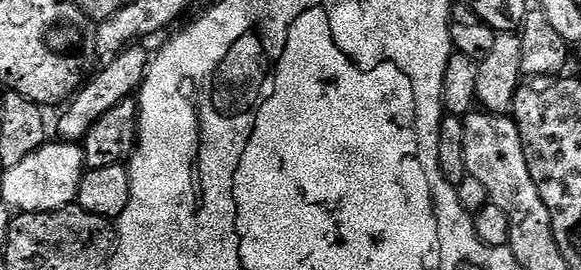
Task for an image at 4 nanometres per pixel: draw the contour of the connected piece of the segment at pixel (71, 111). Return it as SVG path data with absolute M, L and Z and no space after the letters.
M130 46L118 52L108 63L105 69L102 67L94 71L88 83L64 105L65 113L57 120L57 132L61 135L58 137L62 141L84 141L93 124L99 122L99 118L103 118L103 114L107 114L111 106L119 106L119 102L130 99L145 81L145 74L151 63L151 52L145 46Z

